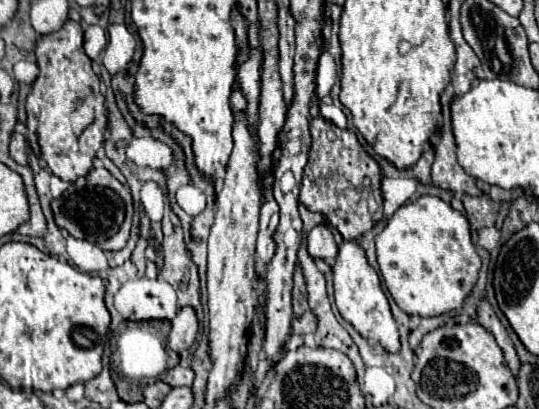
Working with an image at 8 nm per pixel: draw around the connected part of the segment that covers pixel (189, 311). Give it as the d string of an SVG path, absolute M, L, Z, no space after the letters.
M182 307L172 321L172 329L168 335L168 345L172 351L186 351L198 333L198 319L192 307Z

